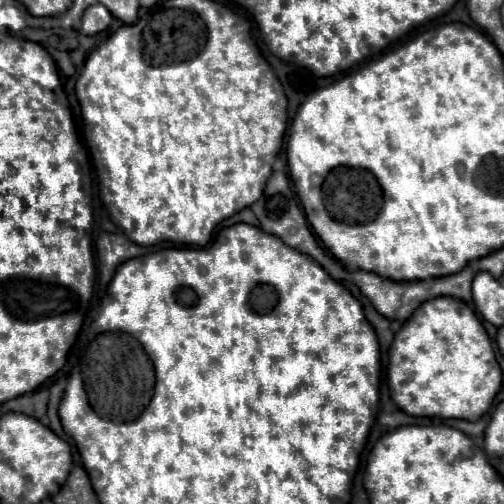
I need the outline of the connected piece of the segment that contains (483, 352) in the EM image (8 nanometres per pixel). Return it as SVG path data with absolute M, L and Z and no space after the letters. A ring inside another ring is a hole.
M452 296L422 302L396 332L388 350L390 398L410 416L478 420L502 386L490 338L472 308Z

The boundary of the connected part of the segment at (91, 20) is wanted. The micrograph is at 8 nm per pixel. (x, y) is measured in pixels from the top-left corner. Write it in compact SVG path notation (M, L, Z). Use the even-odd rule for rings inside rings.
M92 4L84 10L82 16L82 32L84 34L98 34L108 28L112 22L112 14L102 4Z

